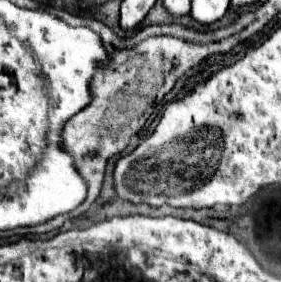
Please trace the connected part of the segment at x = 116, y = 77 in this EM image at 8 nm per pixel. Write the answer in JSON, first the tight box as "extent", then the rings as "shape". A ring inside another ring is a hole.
{"extent":[25,28,245,234],"shape":[[[245,28],[241,32],[229,36],[229,38],[223,38],[219,42],[211,42],[211,44],[185,42],[177,36],[153,36],[153,38],[147,38],[143,42],[135,44],[133,48],[119,50],[119,54],[111,52],[113,60],[93,78],[93,84],[91,84],[93,102],[85,110],[81,110],[77,116],[73,116],[65,124],[65,130],[63,130],[65,150],[75,158],[79,172],[87,180],[87,186],[89,186],[87,198],[81,204],[81,208],[73,210],[71,214],[61,214],[43,226],[25,228],[25,230],[31,234],[45,234],[45,232],[61,228],[65,220],[71,220],[71,218],[85,214],[101,192],[107,160],[111,156],[119,154],[127,146],[129,138],[133,134],[137,134],[137,130],[147,122],[147,118],[153,112],[151,104],[155,106],[157,102],[161,102],[163,96],[175,86],[177,78],[181,74],[185,74],[189,68],[203,62],[211,54],[229,52],[235,44],[241,42],[239,36],[243,32],[245,32]]]}

